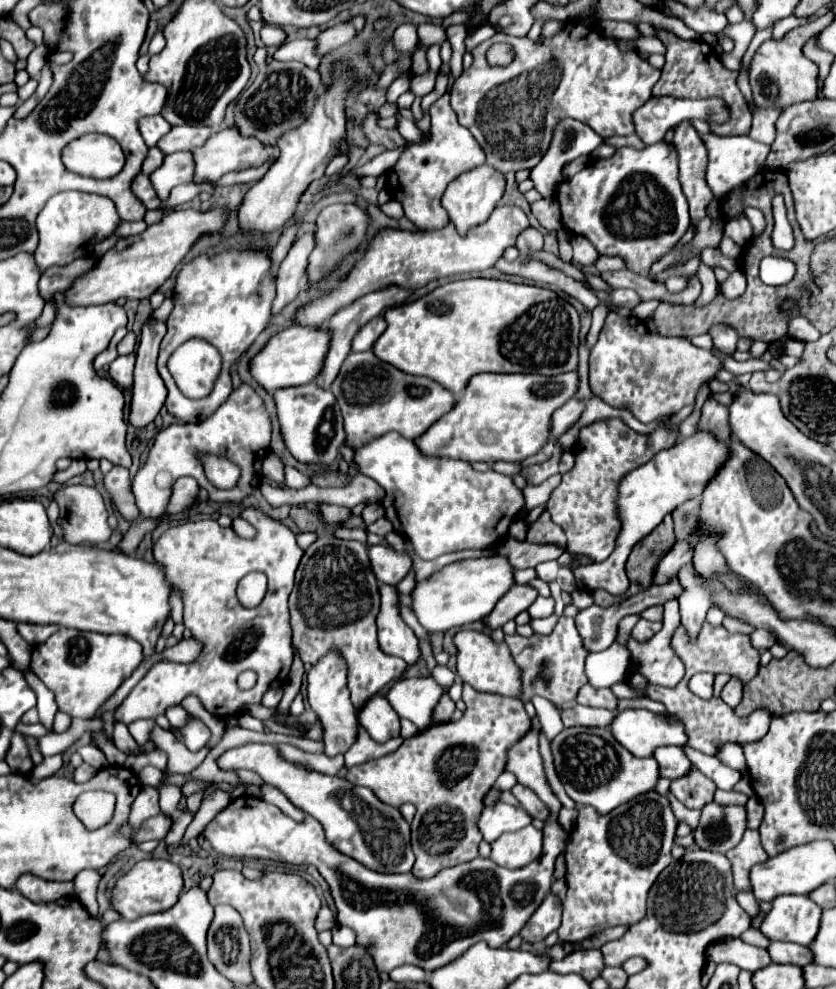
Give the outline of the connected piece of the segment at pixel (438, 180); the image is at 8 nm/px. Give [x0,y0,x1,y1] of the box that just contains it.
[385,92,485,230]

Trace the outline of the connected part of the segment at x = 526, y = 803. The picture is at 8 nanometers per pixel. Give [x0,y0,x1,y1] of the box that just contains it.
[511,784,547,820]

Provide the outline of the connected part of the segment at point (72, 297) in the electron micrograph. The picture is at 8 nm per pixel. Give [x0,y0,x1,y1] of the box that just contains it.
[63,208,227,306]

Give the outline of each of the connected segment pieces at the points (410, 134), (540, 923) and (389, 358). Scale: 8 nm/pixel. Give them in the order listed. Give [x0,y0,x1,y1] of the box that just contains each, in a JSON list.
[[397,118,423,142],[519,894,561,944],[373,278,579,396]]

